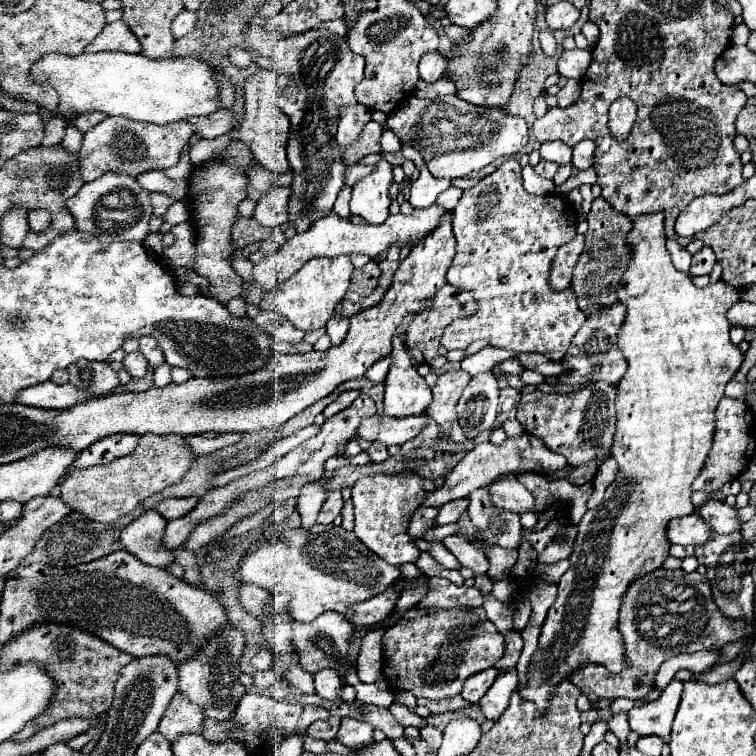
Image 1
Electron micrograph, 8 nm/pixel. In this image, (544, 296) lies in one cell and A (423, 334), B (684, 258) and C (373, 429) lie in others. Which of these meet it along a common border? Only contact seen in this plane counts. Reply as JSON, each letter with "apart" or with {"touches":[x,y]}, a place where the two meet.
{"A":{"touches":[463,317]},"B":"apart","C":"apart"}

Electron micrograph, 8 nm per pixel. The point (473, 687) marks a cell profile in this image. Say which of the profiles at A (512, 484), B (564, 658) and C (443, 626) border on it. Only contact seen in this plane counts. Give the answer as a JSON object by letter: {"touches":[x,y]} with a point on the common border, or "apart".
{"A":"apart","B":"apart","C":{"touches":[473,675]}}

